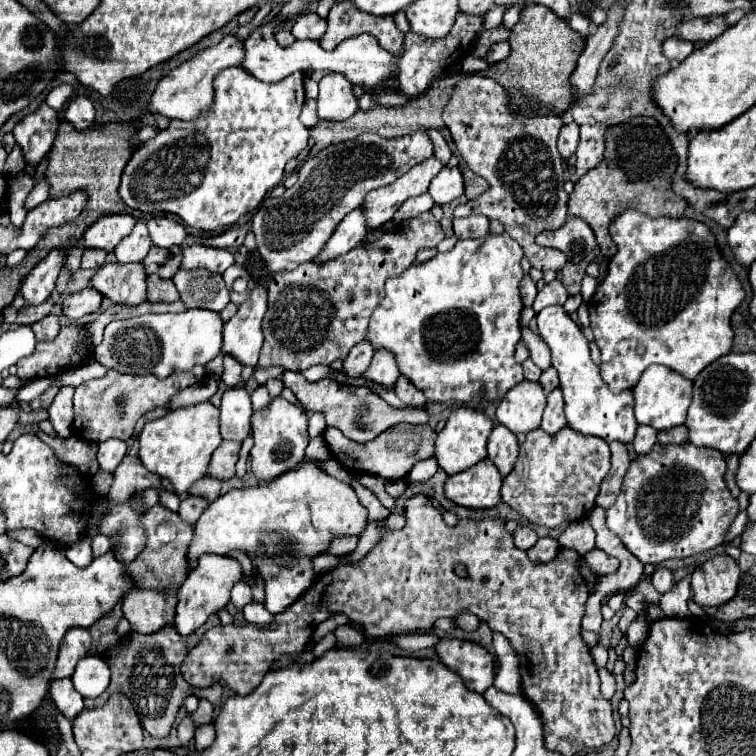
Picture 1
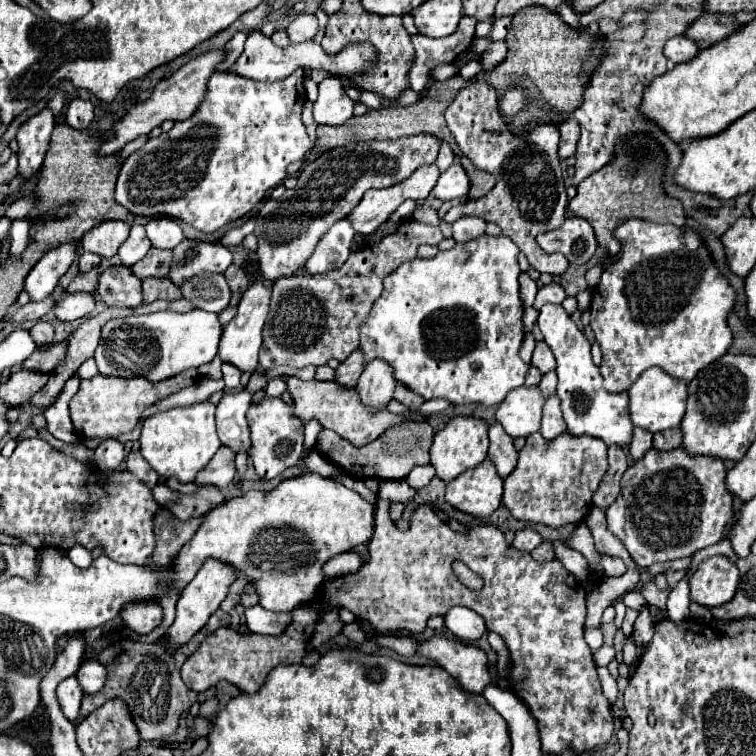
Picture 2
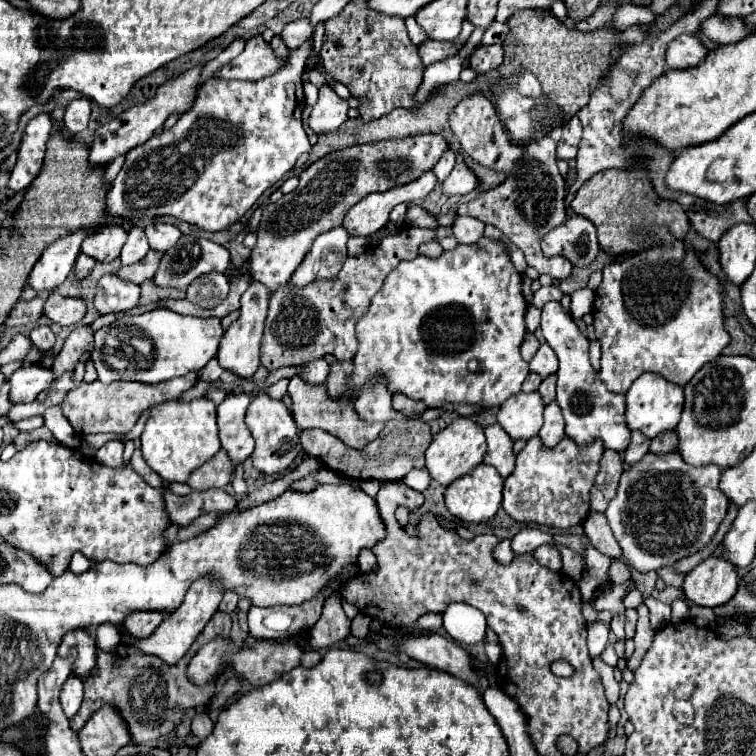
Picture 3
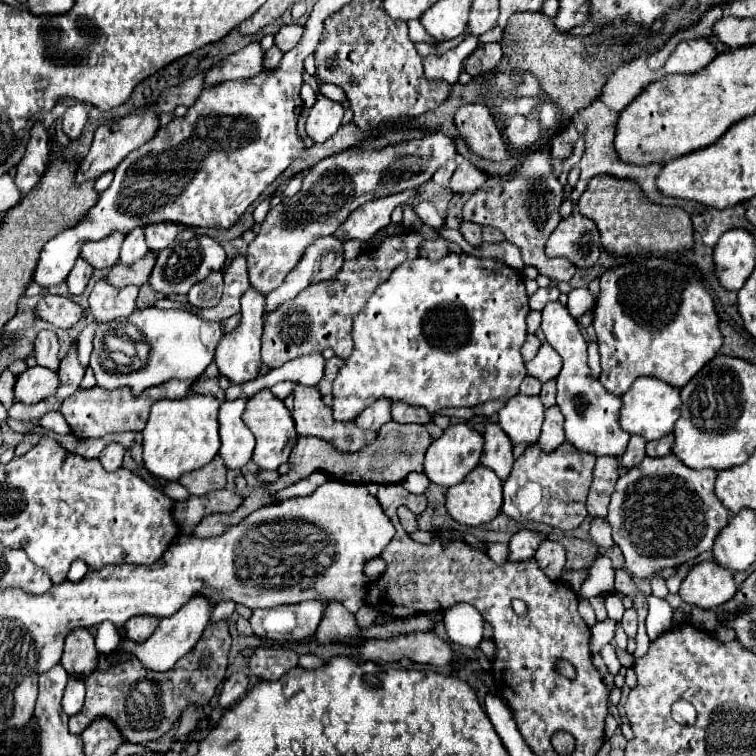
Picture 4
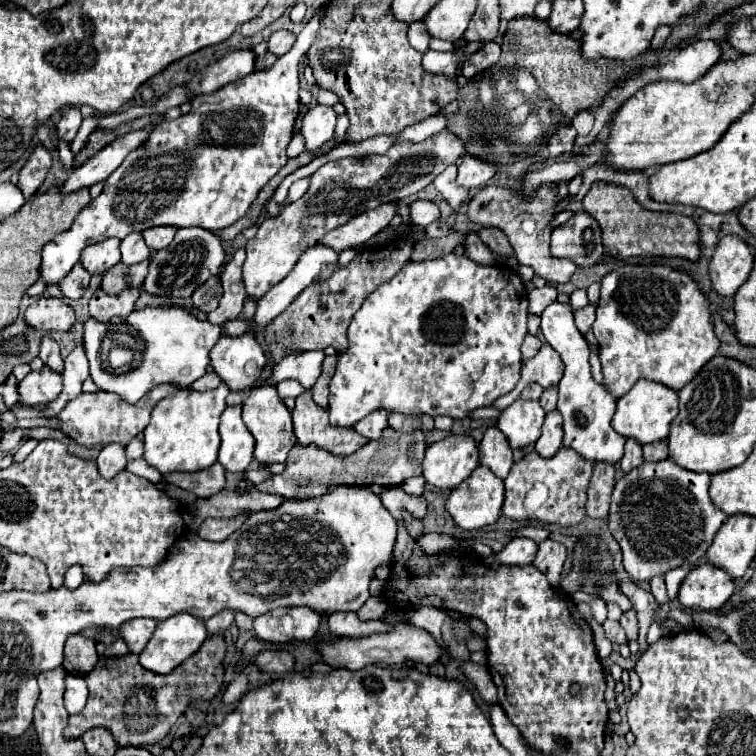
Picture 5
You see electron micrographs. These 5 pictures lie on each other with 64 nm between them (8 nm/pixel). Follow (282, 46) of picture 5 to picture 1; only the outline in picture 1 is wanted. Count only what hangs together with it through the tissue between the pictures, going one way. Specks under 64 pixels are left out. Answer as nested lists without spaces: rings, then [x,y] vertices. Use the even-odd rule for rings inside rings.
[[[300,14],[292,26],[292,36],[296,40],[320,40],[326,32],[326,20],[318,14]]]

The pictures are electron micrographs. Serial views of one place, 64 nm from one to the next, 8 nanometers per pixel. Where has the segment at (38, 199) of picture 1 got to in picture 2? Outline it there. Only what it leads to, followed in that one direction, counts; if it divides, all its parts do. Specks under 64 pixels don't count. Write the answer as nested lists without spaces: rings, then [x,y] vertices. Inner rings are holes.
[[[20,198],[20,200],[16,200],[14,204],[10,204],[10,208],[4,212],[4,216],[10,218],[10,220],[24,218],[26,212],[32,208],[32,204],[34,204],[34,198],[32,198],[32,200],[28,200],[28,198]]]

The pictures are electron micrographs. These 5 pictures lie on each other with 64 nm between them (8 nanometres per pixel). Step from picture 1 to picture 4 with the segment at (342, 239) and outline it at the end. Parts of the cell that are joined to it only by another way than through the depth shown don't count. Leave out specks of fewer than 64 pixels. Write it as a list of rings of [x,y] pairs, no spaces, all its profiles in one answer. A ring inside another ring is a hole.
[[[334,236],[318,238],[308,248],[308,252],[304,252],[300,264],[296,264],[296,268],[286,276],[284,284],[266,294],[264,312],[270,314],[272,310],[280,308],[280,304],[296,298],[308,284],[332,280],[342,268],[342,264],[344,264],[342,242]]]

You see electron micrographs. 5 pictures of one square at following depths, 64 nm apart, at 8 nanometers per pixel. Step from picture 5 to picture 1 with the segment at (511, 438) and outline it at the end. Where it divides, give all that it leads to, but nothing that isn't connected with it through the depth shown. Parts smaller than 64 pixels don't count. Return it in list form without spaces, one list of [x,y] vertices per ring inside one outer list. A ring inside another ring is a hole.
[[[520,382],[506,392],[500,406],[496,408],[496,418],[510,432],[530,432],[540,426],[542,412],[546,406],[546,394],[538,382]]]

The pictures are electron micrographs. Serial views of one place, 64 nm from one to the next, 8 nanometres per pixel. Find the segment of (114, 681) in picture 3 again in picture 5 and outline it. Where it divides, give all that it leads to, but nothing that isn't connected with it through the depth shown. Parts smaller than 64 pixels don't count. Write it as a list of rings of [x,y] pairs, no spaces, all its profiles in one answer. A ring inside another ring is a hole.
[[[222,636],[208,638],[202,648],[186,660],[180,668],[170,674],[152,674],[144,670],[138,662],[136,654],[106,658],[100,656],[96,666],[84,676],[88,682],[90,698],[80,714],[70,716],[68,726],[64,728],[64,736],[70,740],[82,738],[82,734],[90,728],[108,728],[118,746],[144,746],[160,742],[174,722],[184,714],[192,700],[212,700],[224,678],[222,658],[226,654],[226,644]]]

